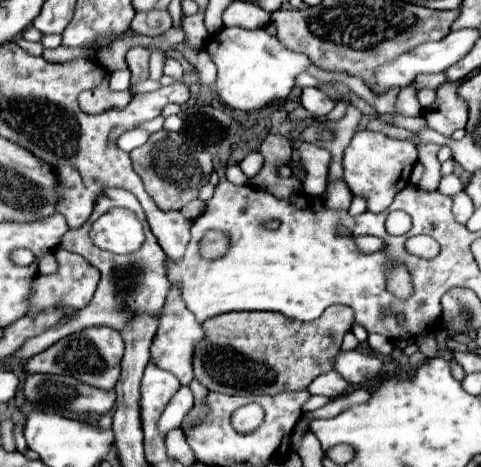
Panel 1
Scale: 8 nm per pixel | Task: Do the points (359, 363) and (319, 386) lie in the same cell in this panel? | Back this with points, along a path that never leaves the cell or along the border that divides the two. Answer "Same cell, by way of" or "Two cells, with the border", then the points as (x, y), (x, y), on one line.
Two cells, with the border (335, 369), (336, 372), (339, 372), (346, 380), (349, 380), (353, 387)

